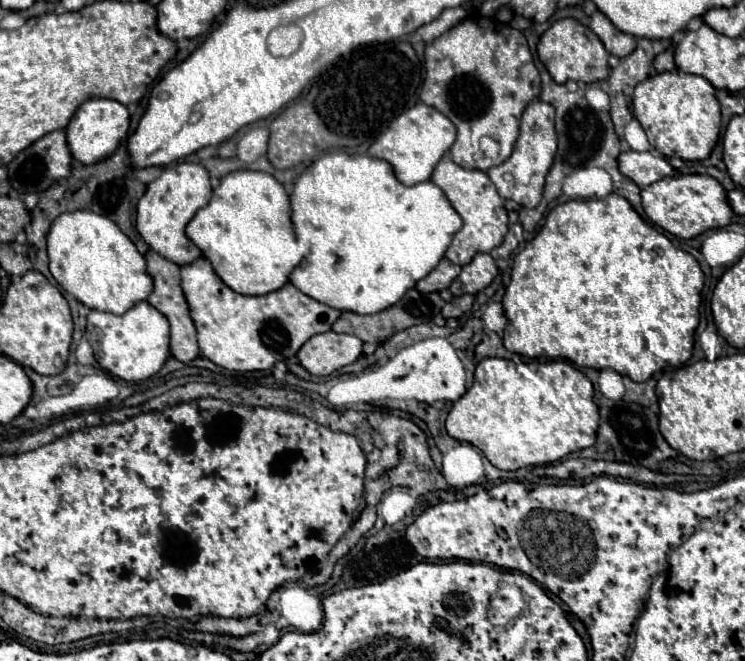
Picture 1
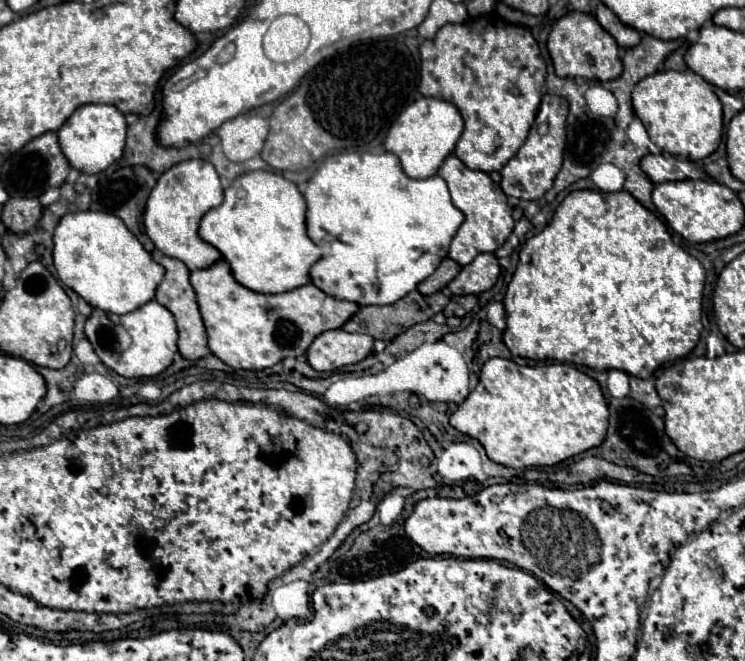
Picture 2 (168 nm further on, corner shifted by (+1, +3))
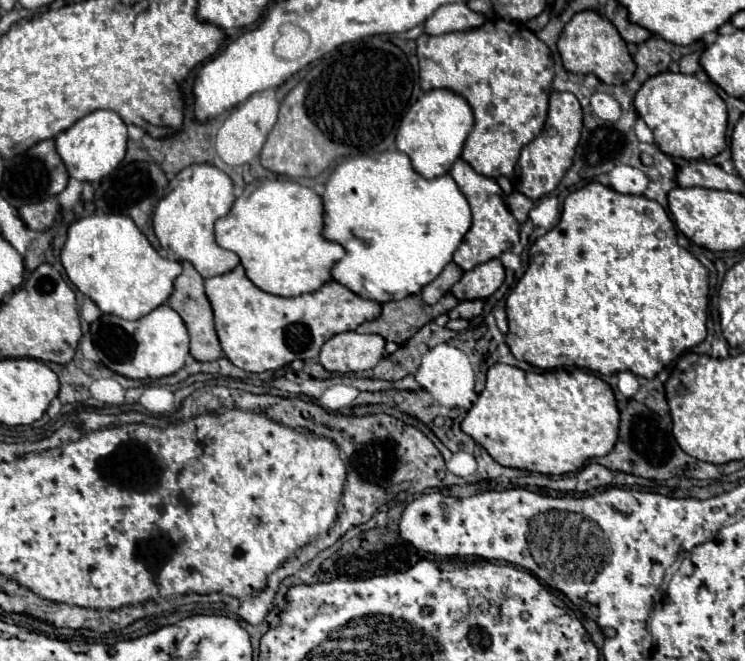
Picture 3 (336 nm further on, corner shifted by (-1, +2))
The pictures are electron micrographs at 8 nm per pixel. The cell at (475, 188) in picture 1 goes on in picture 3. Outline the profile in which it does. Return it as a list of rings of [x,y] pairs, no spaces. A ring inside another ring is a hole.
[[[458,159],[450,169],[452,179],[460,187],[462,195],[466,197],[470,209],[472,209],[472,227],[464,235],[464,241],[458,245],[454,253],[454,263],[460,265],[464,271],[470,271],[478,263],[484,263],[488,259],[500,257],[504,251],[508,251],[512,245],[518,243],[518,231],[520,223],[514,219],[510,209],[504,203],[504,195],[500,185],[484,175],[478,175],[464,159]]]

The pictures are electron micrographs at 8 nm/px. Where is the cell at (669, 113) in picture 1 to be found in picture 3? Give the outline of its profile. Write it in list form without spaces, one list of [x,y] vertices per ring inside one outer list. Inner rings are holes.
[[[664,71],[654,77],[650,77],[636,93],[634,107],[638,115],[644,119],[644,123],[652,129],[654,133],[654,143],[670,157],[682,157],[682,159],[700,159],[708,161],[716,157],[718,153],[724,151],[726,147],[726,103],[722,97],[714,91],[712,85],[698,81],[694,75],[684,75],[684,73],[672,73]]]

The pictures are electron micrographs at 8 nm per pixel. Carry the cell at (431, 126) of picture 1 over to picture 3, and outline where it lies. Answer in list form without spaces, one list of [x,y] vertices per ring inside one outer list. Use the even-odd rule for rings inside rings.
[[[434,89],[424,93],[424,97],[420,97],[402,117],[396,133],[396,147],[410,157],[412,167],[418,175],[424,179],[434,179],[446,175],[452,163],[460,157],[472,125],[472,109],[464,97],[446,89]]]

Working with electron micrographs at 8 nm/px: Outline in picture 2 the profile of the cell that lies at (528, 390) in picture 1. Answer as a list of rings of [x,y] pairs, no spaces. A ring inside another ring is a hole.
[[[490,358],[484,366],[482,366],[482,372],[480,372],[480,382],[478,386],[470,392],[470,396],[458,406],[458,410],[450,416],[450,424],[462,432],[462,434],[468,434],[470,438],[476,438],[484,450],[486,450],[486,456],[496,462],[496,464],[502,464],[502,466],[510,466],[510,468],[534,468],[534,466],[556,466],[580,452],[586,452],[590,448],[596,448],[604,442],[606,438],[606,430],[608,430],[608,406],[606,406],[606,398],[600,390],[600,384],[590,378],[588,374],[580,372],[578,368],[574,368],[572,364],[562,364],[562,362],[550,362],[550,364],[536,364],[536,366],[518,366],[516,362],[512,360],[504,360],[504,358]]]

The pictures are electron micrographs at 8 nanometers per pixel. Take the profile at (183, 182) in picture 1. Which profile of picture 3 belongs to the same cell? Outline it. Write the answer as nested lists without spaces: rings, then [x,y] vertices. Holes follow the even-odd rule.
[[[200,163],[182,169],[168,185],[168,193],[160,199],[154,211],[154,233],[172,261],[188,261],[206,279],[232,271],[240,259],[214,241],[214,221],[224,217],[234,203],[232,179],[214,165]]]

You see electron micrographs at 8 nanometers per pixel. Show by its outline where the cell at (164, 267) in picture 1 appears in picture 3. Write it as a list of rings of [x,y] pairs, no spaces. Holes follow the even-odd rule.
[[[184,261],[182,263],[184,271],[182,275],[176,277],[174,281],[174,291],[172,295],[168,297],[168,305],[182,317],[182,321],[186,323],[186,329],[188,329],[188,335],[190,335],[190,355],[196,359],[196,361],[214,361],[214,359],[220,359],[224,353],[222,353],[222,347],[220,347],[220,341],[216,337],[216,331],[214,331],[214,321],[212,321],[212,307],[208,303],[208,297],[204,293],[204,279],[202,275],[188,263]]]

